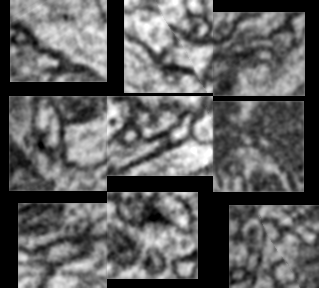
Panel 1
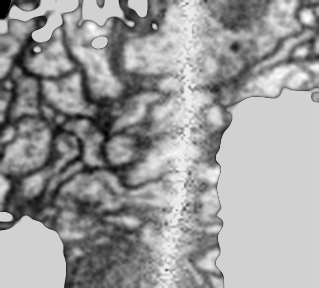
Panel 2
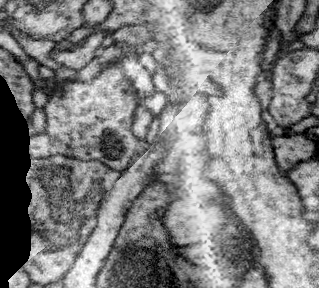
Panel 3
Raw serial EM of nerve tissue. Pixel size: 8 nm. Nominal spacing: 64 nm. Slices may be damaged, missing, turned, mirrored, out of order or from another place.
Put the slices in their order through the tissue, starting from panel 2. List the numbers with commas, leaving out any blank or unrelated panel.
2, 1, 3

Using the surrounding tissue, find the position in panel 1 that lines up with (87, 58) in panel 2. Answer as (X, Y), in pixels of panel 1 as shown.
(146, 67)

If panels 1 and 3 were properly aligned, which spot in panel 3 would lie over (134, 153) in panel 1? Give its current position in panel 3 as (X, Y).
(170, 170)

